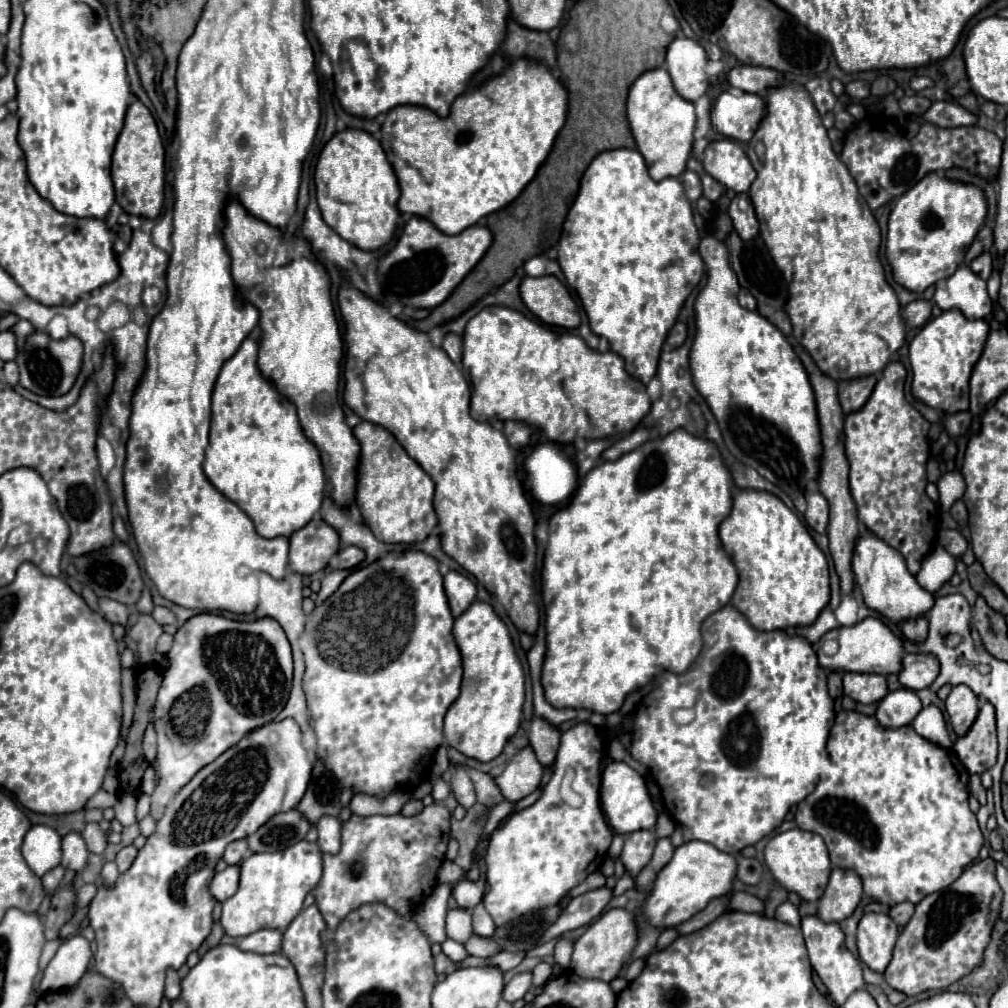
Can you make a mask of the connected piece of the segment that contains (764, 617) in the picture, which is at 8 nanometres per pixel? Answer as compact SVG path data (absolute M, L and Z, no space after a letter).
M735 488L731 514L719 526L719 538L723 550L731 556L733 564L739 570L739 584L731 598L731 604L737 604L757 630L777 630L789 626L807 626L817 618L817 614L829 602L829 568L827 558L801 524L801 520L771 492Z

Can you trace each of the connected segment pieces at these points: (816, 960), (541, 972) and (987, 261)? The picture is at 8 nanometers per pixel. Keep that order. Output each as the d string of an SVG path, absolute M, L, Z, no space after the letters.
M803 916L801 918L801 930L803 930L803 936L805 936L805 944L807 944L807 950L809 950L809 960L811 960L813 970L817 972L821 982L827 986L827 990L831 992L835 1002L839 1006L843 1006L845 1000L853 992L857 992L865 986L865 980L863 980L861 964L857 962L857 958L845 946L845 934L843 934L841 926L837 922L823 922L817 916Z
M539 962L533 970L533 986L543 986L551 976L551 964L549 962Z
M983 252L981 256L977 256L973 262L971 262L971 270L975 272L975 274L979 274L981 278L989 278L989 274L991 274L991 270L993 270L993 258L991 258L991 254L989 252Z

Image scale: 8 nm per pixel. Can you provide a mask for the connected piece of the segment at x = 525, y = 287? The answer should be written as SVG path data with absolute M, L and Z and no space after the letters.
M525 276L521 282L521 298L525 306L545 324L563 326L569 330L581 324L575 300L555 276Z

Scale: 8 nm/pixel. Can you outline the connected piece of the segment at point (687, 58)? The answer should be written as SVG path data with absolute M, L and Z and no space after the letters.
M677 36L669 44L665 68L671 74L675 90L689 102L699 100L709 88L705 64L707 54L699 42L687 36Z

